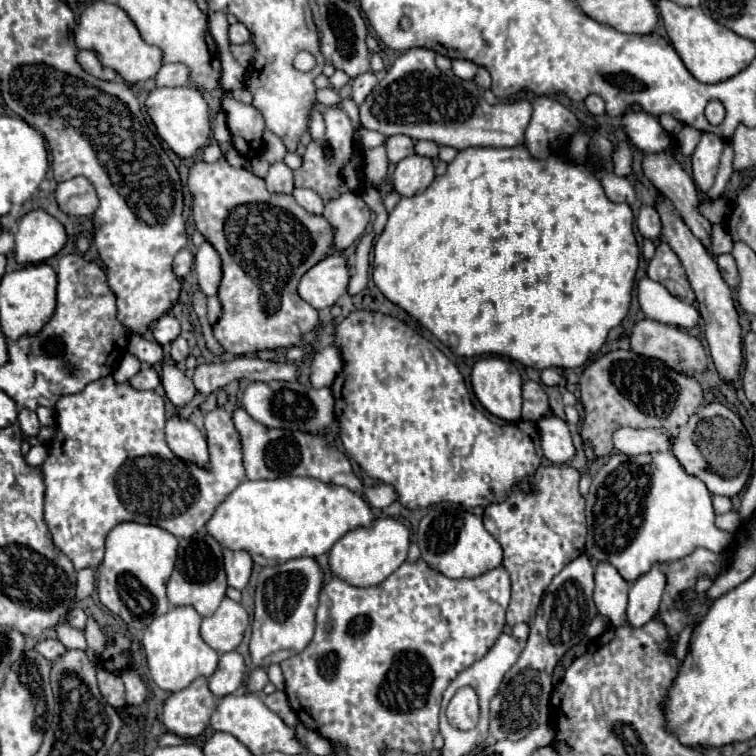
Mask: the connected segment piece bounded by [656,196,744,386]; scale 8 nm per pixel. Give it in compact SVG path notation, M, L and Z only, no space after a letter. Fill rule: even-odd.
M658 196L656 198L656 210L660 212L660 218L662 218L662 224L664 224L662 234L666 234L666 240L670 242L672 250L682 260L682 264L686 268L686 274L688 274L688 280L690 280L690 284L696 292L696 298L698 298L698 304L700 304L700 316L702 316L702 324L704 324L704 334L706 334L706 342L708 342L714 366L716 366L716 370L718 370L718 374L724 382L736 386L736 382L742 380L744 356L742 356L742 328L740 328L740 322L738 322L738 312L734 308L732 290L722 280L716 260L700 244L700 240L690 232L690 228L682 222L682 218L676 214L672 202Z

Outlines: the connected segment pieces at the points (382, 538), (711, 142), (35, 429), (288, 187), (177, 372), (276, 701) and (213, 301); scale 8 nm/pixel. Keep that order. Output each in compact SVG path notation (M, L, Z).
M378 518L374 528L356 528L344 534L328 552L328 568L332 576L358 586L368 588L384 582L408 556L410 532L394 518Z
M704 132L694 154L692 154L694 182L702 192L706 192L714 184L718 162L722 156L722 148L724 148L724 140L720 136Z
M26 408L20 410L18 422L20 422L20 428L22 428L22 432L24 432L26 436L36 436L36 434L40 432L38 416L36 416L36 412L32 412L32 410L26 410Z
M276 162L270 166L266 180L266 188L272 194L290 194L294 190L292 170L284 162Z
M172 364L162 366L162 386L166 390L168 400L176 408L188 406L196 396L196 388L192 380L178 366L172 366Z
M278 690L278 692L270 694L270 696L262 696L262 700L264 700L264 704L266 704L272 712L276 712L288 726L296 726L296 724L298 724L296 714L290 710L288 698L286 698L286 694L284 694L282 690Z
M210 296L208 298L208 322L214 324L220 318L220 312L222 312L222 306L220 306L218 296Z

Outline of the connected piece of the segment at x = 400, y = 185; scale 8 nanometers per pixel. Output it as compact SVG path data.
M418 154L400 160L392 174L394 190L400 196L414 196L414 194L424 192L428 188L428 184L432 184L434 178L436 178L434 162L426 156L418 156Z

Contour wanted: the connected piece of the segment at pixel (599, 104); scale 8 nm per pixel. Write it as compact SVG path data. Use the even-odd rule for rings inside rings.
M590 94L590 96L584 100L584 104L586 104L588 112L592 112L592 114L596 114L596 116L604 112L604 100L602 100L600 96L596 96L596 94Z

